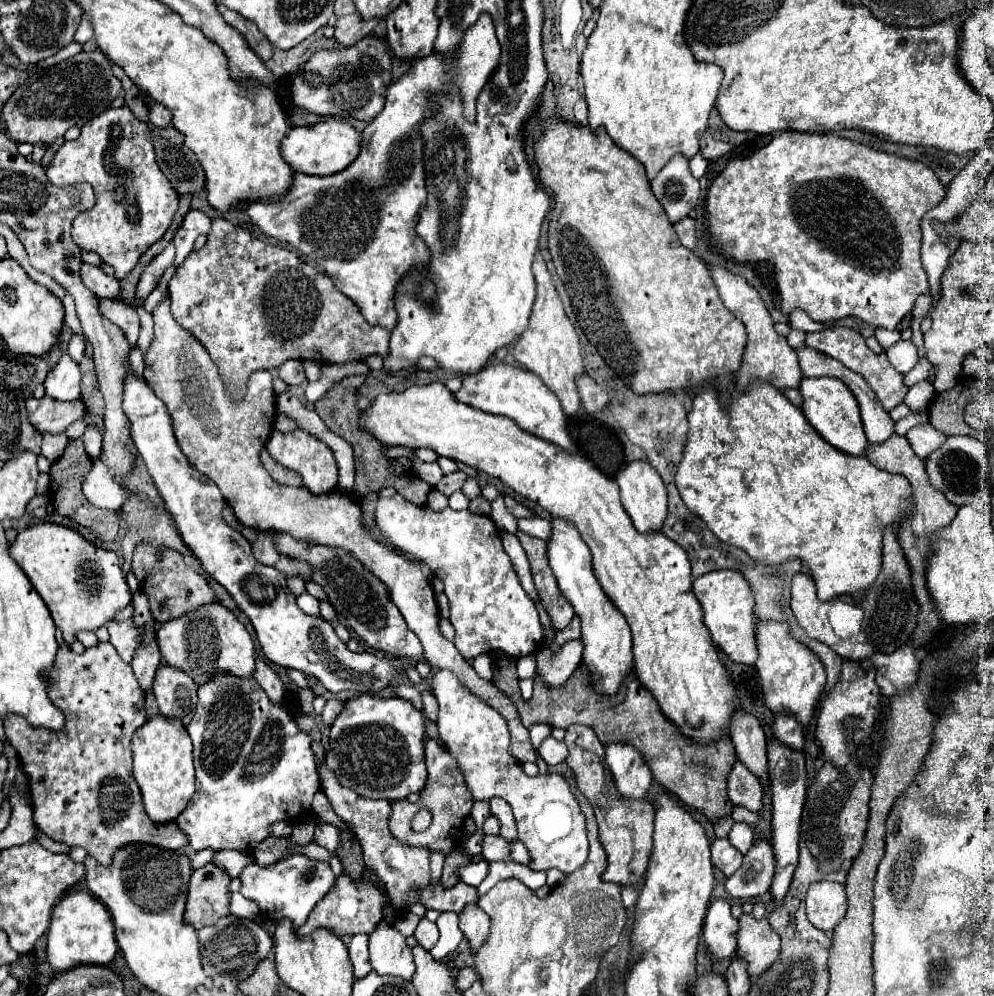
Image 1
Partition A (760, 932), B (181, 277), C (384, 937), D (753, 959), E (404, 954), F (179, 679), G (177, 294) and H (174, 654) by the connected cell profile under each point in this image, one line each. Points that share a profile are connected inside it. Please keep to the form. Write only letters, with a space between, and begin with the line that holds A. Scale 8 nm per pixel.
A D
B G
C E
F
H

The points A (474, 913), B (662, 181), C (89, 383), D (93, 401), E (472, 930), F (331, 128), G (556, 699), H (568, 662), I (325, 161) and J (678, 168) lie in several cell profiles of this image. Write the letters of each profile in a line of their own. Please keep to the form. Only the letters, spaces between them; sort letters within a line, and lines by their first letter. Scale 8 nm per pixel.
A E
B J
C D
F I
G
H

